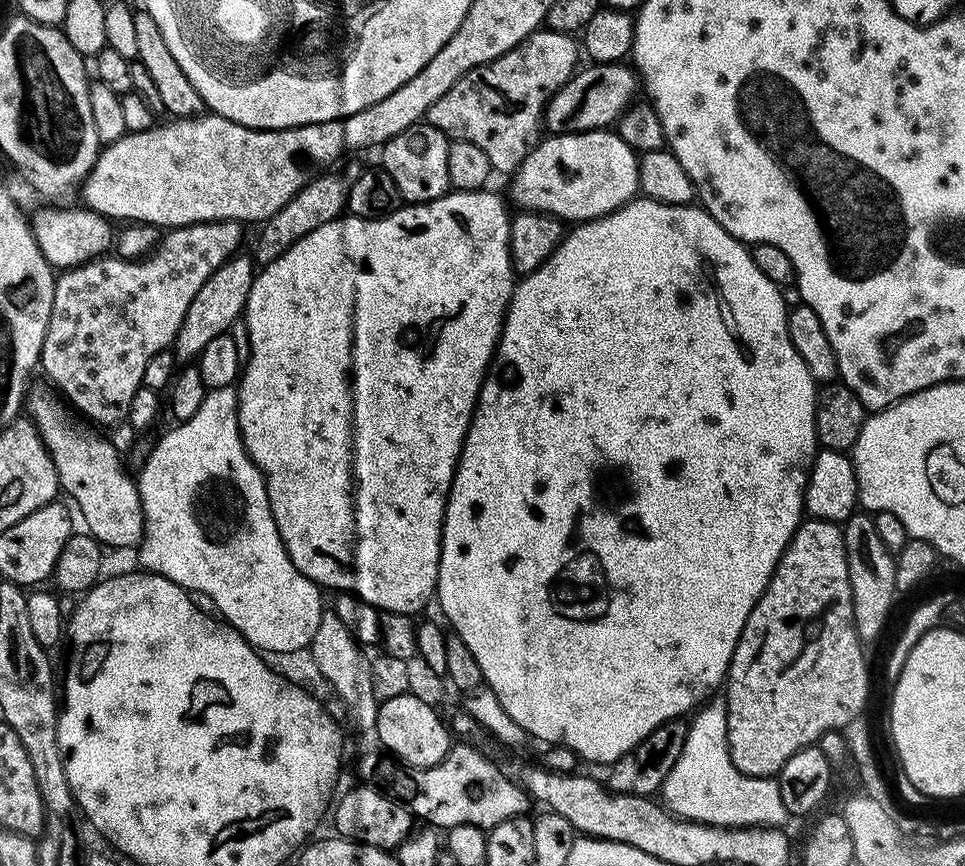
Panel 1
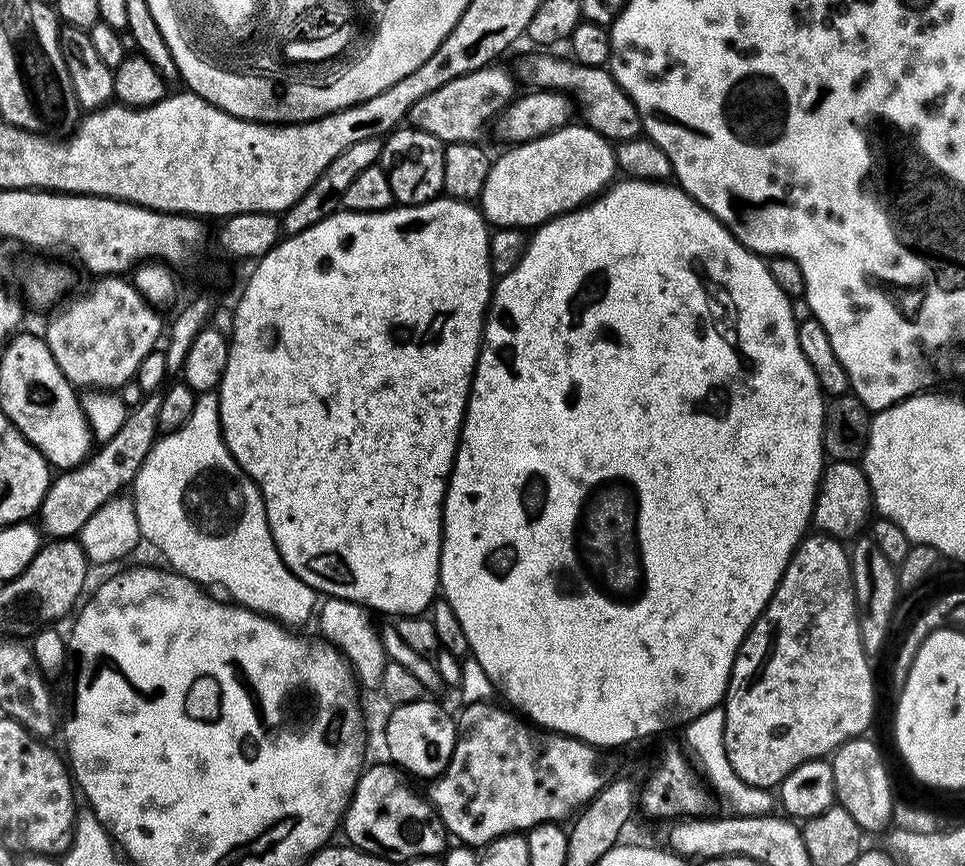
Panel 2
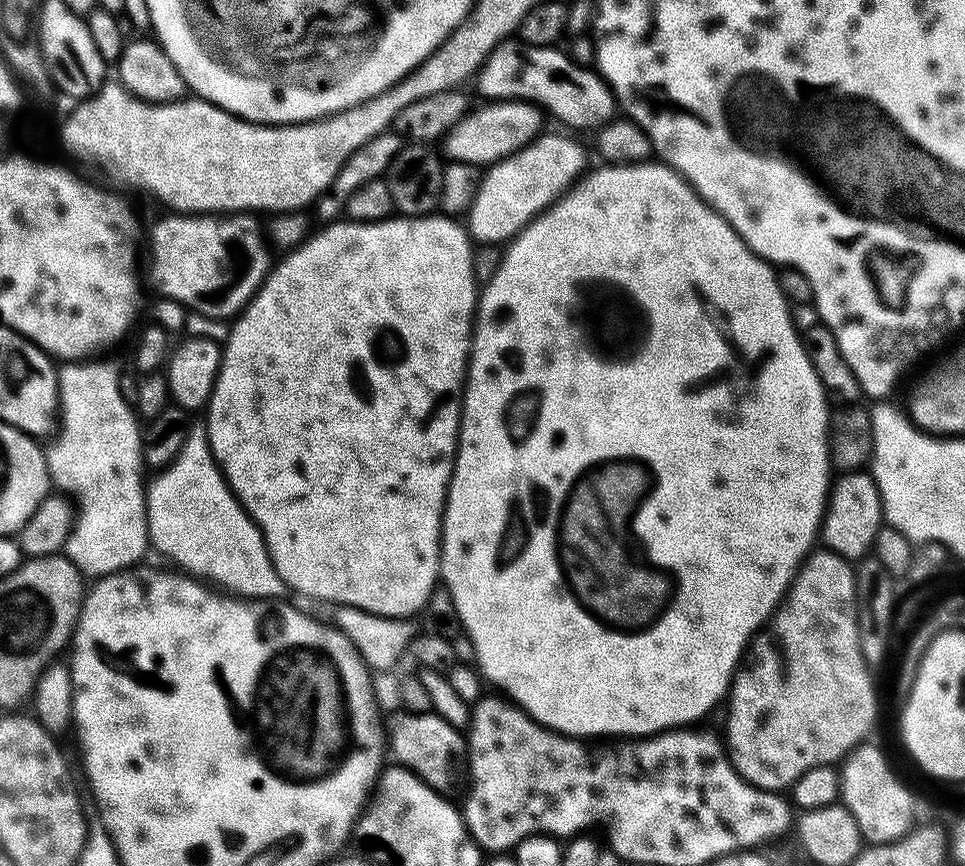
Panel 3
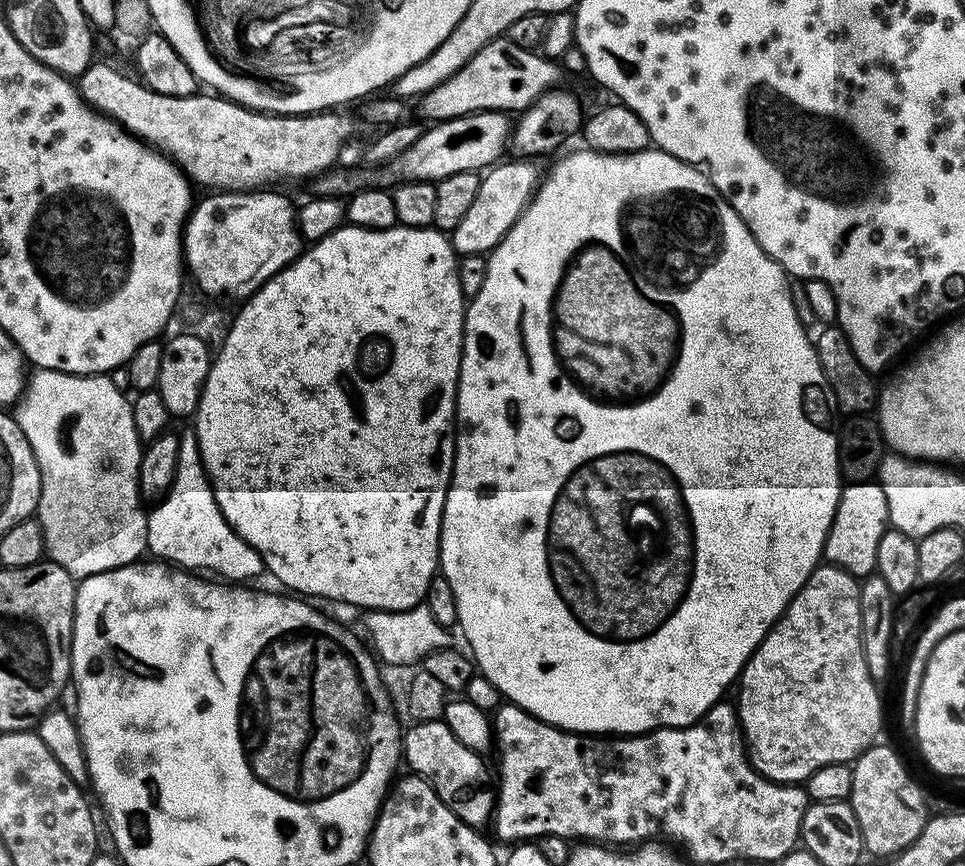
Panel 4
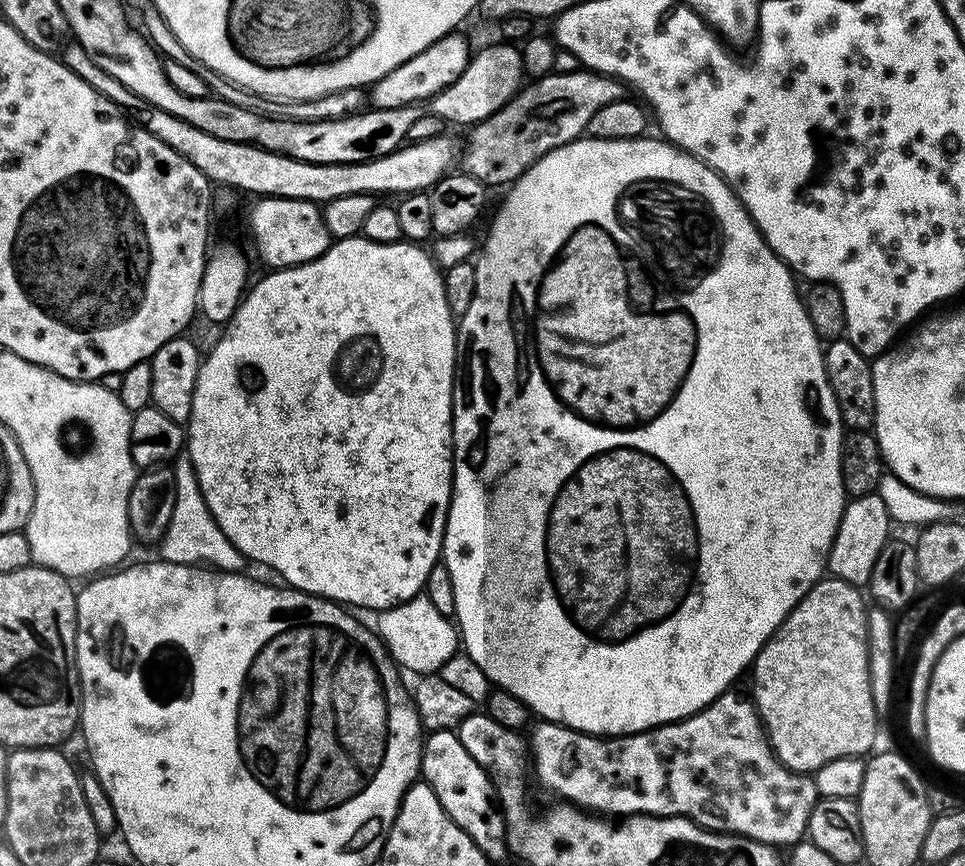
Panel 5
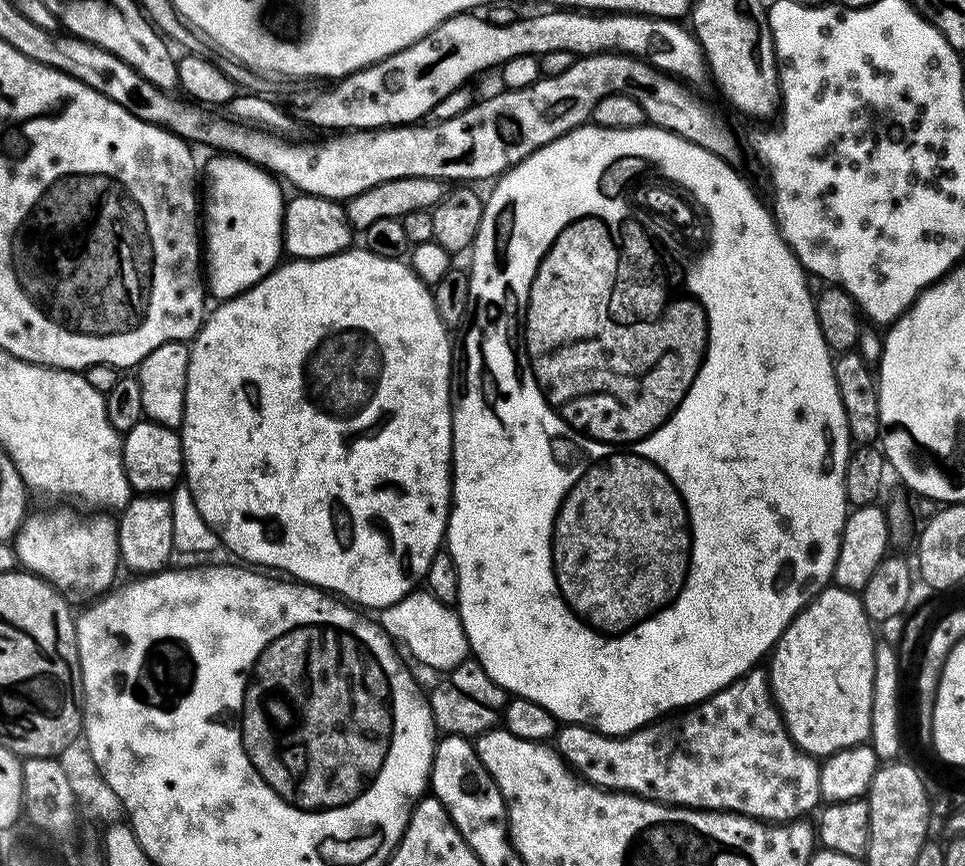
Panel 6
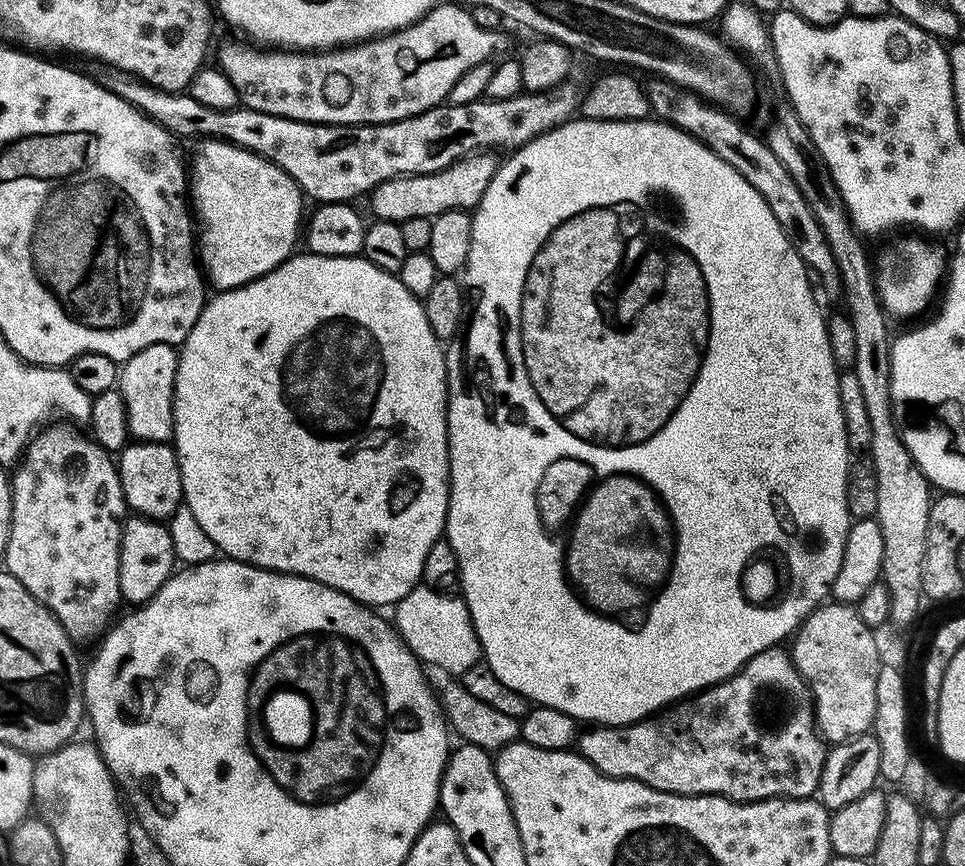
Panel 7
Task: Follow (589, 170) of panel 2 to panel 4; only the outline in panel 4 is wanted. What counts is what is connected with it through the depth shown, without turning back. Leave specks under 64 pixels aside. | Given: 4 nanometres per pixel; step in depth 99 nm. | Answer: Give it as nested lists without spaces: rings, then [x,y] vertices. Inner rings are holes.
[[[515,158],[509,164],[497,163],[483,173],[478,188],[478,198],[470,206],[462,222],[450,234],[453,250],[460,256],[478,256],[491,253],[502,242],[502,238],[514,226],[514,222],[527,208],[535,196],[542,180],[542,172],[528,158]]]

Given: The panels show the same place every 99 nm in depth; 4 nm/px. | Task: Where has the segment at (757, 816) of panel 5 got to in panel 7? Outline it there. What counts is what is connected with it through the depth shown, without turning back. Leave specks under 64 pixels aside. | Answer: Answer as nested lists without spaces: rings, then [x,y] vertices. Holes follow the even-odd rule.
[[[783,647],[768,648],[760,652],[754,658],[750,658],[739,668],[735,674],[727,680],[720,681],[719,684],[712,685],[711,688],[703,689],[663,710],[644,717],[642,720],[635,720],[632,724],[601,724],[599,726],[588,726],[579,733],[578,751],[581,756],[586,757],[589,762],[602,774],[613,776],[614,778],[626,778],[627,780],[637,780],[646,786],[650,786],[659,792],[669,792],[679,796],[724,796],[728,800],[739,800],[747,802],[750,800],[775,800],[777,798],[812,798],[817,795],[820,786],[820,775],[824,765],[824,754],[826,751],[826,741],[820,735],[816,726],[816,710],[812,702],[812,691],[808,688],[808,683],[797,670],[796,664],[792,661],[791,655],[787,651],[783,652]]]

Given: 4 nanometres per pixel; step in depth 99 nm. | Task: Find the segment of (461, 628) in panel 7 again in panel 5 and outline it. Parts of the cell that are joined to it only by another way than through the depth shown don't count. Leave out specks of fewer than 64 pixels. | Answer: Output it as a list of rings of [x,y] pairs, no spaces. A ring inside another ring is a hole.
[[[421,594],[415,596],[413,600],[406,600],[399,604],[394,604],[390,608],[385,608],[379,613],[380,621],[374,624],[375,631],[381,640],[384,641],[384,647],[388,650],[388,655],[393,661],[401,662],[405,660],[408,668],[415,674],[436,674],[451,656],[458,652],[458,628],[449,617],[438,614],[434,602],[428,600],[427,595]]]

